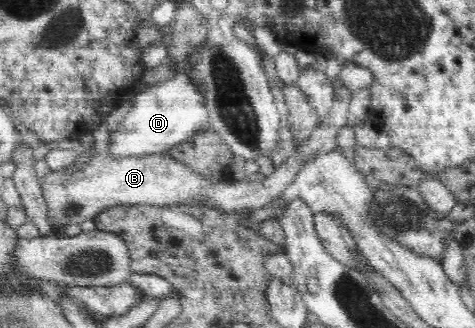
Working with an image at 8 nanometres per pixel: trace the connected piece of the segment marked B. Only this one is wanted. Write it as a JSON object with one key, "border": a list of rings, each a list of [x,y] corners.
{"border":[[[345,85],[334,90],[334,101],[326,119],[312,130],[310,137],[299,149],[295,149],[287,161],[267,177],[249,178],[244,181],[213,182],[194,172],[189,166],[171,157],[169,153],[151,153],[136,157],[113,158],[108,154],[110,132],[105,122],[92,130],[94,138],[93,156],[89,163],[77,173],[46,172],[39,178],[48,216],[53,226],[81,224],[93,219],[102,211],[118,205],[173,207],[180,205],[215,207],[223,213],[249,213],[273,204],[276,198],[293,183],[301,166],[319,153],[338,146],[339,130],[347,125],[351,89]]]}

